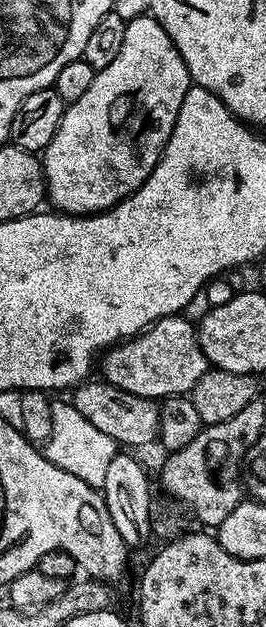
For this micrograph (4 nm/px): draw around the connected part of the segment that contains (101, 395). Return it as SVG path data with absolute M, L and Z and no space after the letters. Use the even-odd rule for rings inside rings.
M89 379L84 384L75 386L71 393L70 404L82 411L86 420L92 426L98 427L102 435L110 435L110 439L114 439L117 446L148 445L159 438L160 406L153 398L130 395L130 391L122 391L103 379Z

